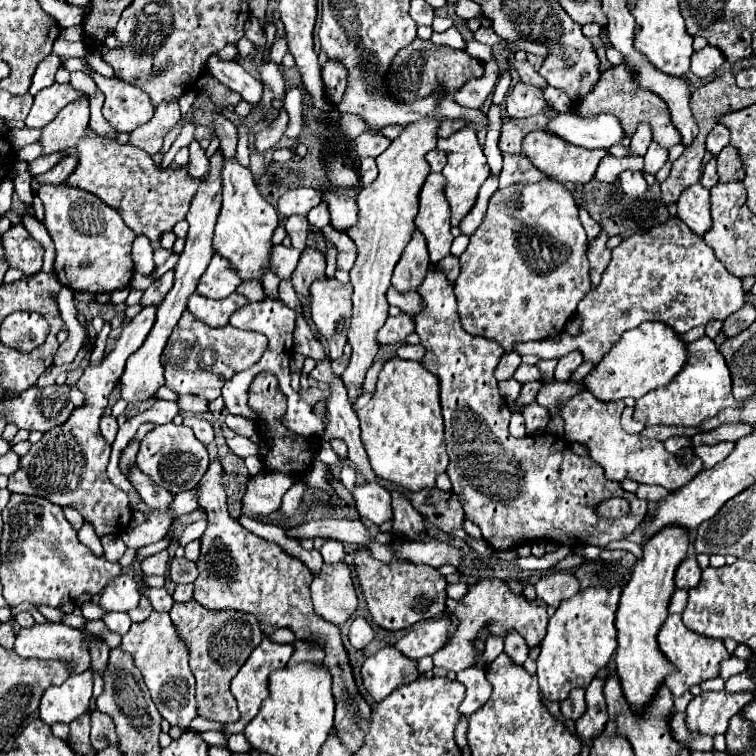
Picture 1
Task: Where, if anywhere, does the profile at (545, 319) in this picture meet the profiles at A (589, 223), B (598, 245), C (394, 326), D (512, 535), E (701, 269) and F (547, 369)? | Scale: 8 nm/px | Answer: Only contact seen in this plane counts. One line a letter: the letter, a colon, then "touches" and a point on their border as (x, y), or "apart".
A: touches (582, 225)
B: touches (589, 266)
C: apart
D: touches (467, 331)
E: touches (537, 340)
F: apart

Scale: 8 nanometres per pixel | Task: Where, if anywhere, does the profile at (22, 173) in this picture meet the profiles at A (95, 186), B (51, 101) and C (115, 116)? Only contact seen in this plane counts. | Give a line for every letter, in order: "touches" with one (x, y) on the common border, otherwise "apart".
A: apart
B: apart
C: apart

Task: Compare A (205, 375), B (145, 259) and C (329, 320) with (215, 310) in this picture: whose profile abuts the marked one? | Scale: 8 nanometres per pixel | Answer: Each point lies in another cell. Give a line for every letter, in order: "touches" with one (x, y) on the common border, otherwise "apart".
A: touches (203, 322)
B: apart
C: apart

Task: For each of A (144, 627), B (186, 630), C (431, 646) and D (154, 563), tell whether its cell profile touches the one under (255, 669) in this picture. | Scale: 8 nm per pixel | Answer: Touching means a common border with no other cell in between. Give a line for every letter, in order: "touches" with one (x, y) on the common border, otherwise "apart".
A: touches (189, 723)
B: touches (231, 693)
C: apart
D: apart

